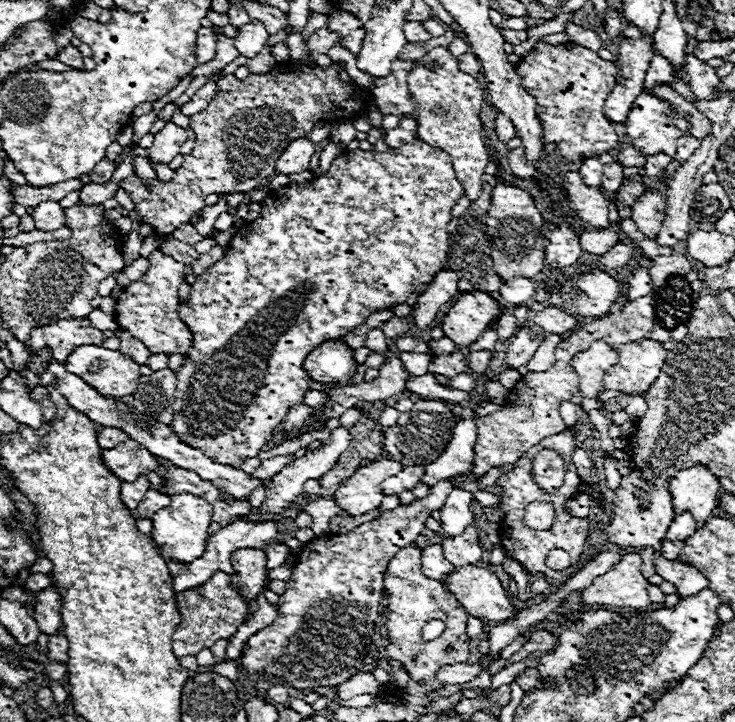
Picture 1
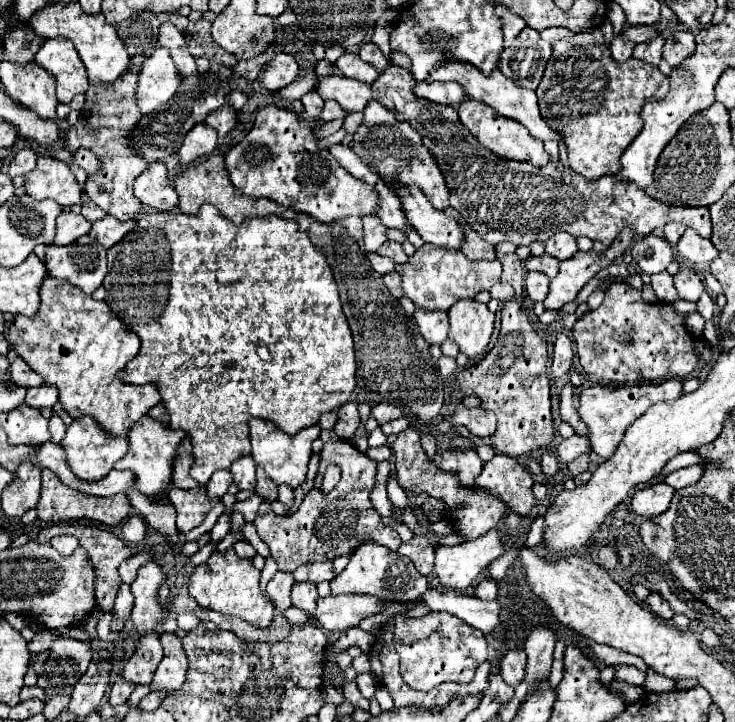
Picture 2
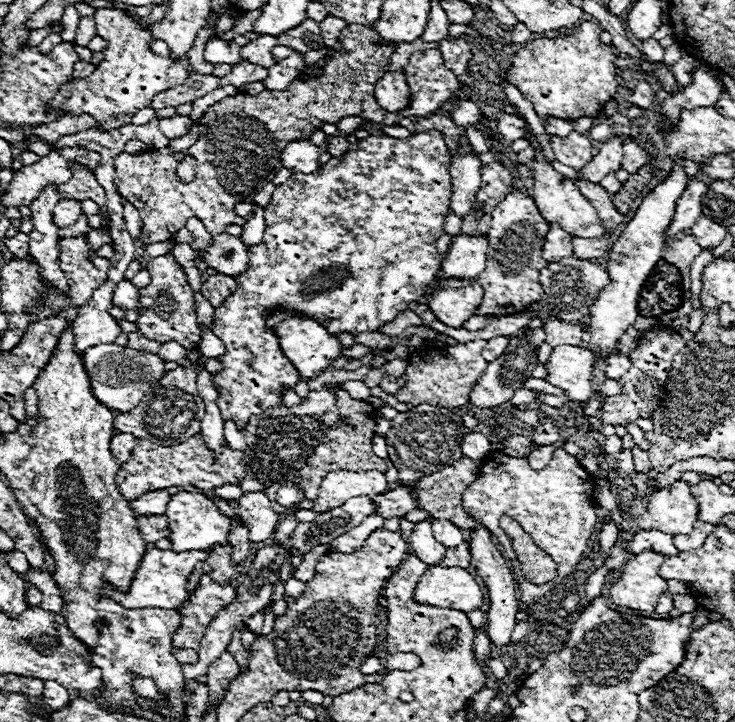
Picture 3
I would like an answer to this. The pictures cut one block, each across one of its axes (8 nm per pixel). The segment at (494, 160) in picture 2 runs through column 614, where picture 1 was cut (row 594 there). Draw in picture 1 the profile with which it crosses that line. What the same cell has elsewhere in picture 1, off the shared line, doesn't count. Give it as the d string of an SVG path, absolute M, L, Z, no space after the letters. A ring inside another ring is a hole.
M216 572L212 580L208 580L204 586L186 590L176 594L178 608L182 614L180 628L174 632L174 652L178 658L182 656L194 656L204 648L212 648L216 640L232 638L240 624L244 624L244 618L248 616L248 600L238 596L234 586L230 584L230 576L224 572Z

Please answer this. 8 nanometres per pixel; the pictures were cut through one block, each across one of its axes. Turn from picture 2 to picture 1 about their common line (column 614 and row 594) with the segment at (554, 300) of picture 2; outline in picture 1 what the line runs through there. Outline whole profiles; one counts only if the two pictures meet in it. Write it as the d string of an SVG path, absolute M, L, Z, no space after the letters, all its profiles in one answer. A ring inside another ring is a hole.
M242 548L232 554L232 586L240 596L254 600L266 584L266 554L256 548Z

